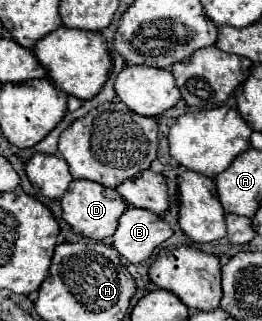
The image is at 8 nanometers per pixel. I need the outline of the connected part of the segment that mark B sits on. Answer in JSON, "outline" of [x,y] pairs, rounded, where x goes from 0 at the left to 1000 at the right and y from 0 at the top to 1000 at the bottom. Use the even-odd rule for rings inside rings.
{"outline":[[[489,645],[435,726],[435,776],[496,819],[550,819],[580,782],[656,732],[641,695],[565,651]]]}

